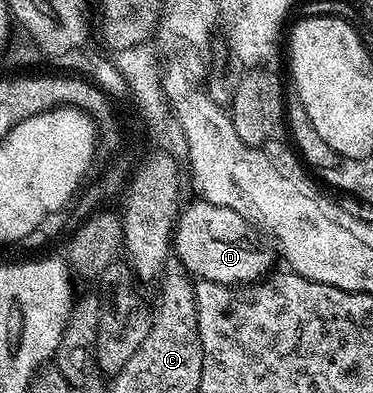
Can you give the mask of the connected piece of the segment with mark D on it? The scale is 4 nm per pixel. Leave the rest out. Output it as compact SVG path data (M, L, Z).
M201 198L195 200L195 204L187 208L185 205L179 211L176 221L172 248L178 263L191 277L217 284L249 284L263 279L271 271L270 263L276 256L258 241L259 233L254 225L240 218L236 210L216 206Z

